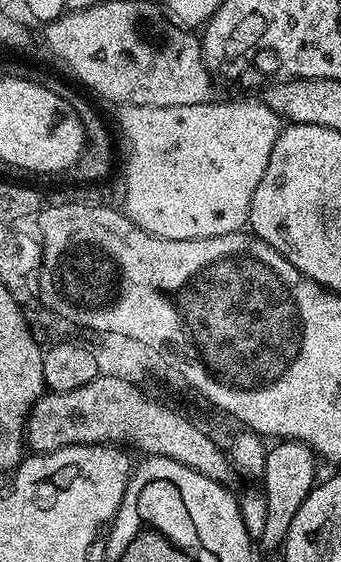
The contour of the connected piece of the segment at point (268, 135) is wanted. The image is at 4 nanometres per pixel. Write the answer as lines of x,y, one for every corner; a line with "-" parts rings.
242,98
246,100
222,100
211,102
208,104
197,104
196,106
132,106
131,104
125,105
121,109
122,112
118,116
118,128
122,131
122,144
120,140
120,148
126,151
126,169
123,170
122,176
126,179
126,205
124,211
130,220
136,225
140,226
140,230
144,230
153,236
159,236
165,240
199,240
200,238
216,238
220,234
232,234
233,232
243,231
247,227
250,219
250,207
252,206
252,194
256,194
256,186
260,186
260,178
264,178
264,170
268,170
268,158
272,154
272,146
276,146
276,138
282,133
284,121
282,117
277,116
273,110
264,102
256,98

